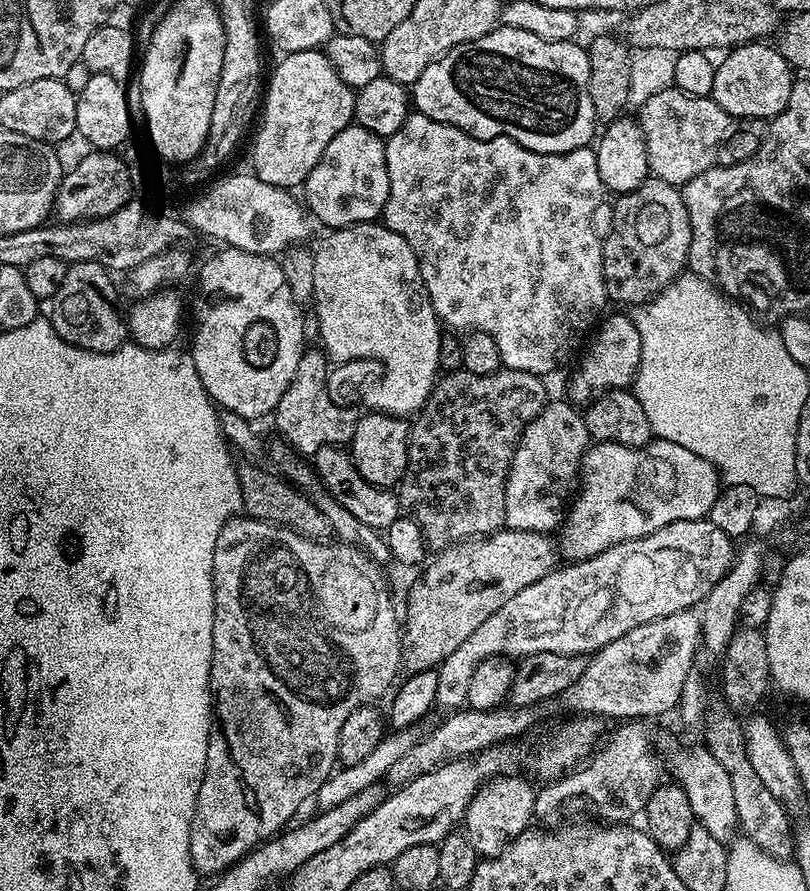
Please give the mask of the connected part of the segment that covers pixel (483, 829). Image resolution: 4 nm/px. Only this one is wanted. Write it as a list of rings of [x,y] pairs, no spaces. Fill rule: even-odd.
[[[517,774],[497,776],[476,793],[462,821],[463,831],[474,846],[477,857],[496,856],[515,836],[527,832],[534,820],[537,789]]]

